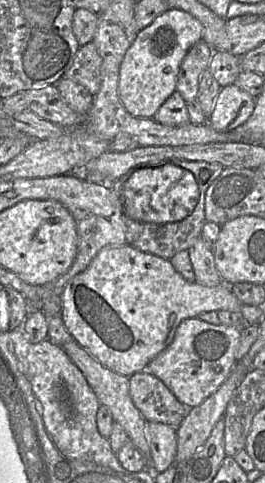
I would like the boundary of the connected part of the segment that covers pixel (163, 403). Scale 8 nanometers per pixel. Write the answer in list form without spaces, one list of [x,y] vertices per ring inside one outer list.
[[[146,371],[129,377],[129,393],[147,423],[178,427],[188,410],[159,378]]]

